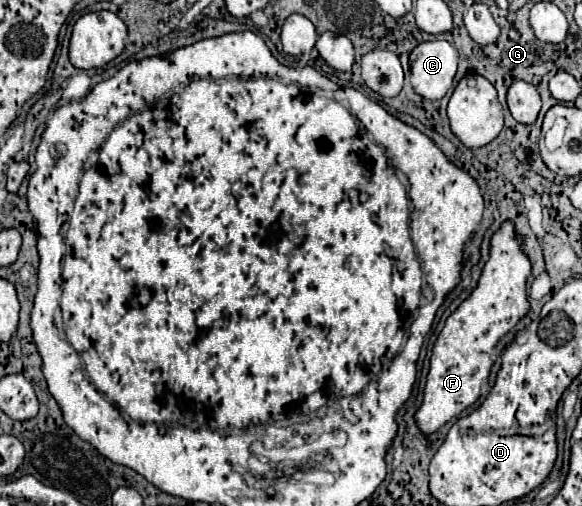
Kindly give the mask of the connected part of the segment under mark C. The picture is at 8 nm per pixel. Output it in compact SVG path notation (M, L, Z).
M445 40L421 42L411 52L409 82L415 92L429 100L439 100L453 86L457 72L457 52Z

